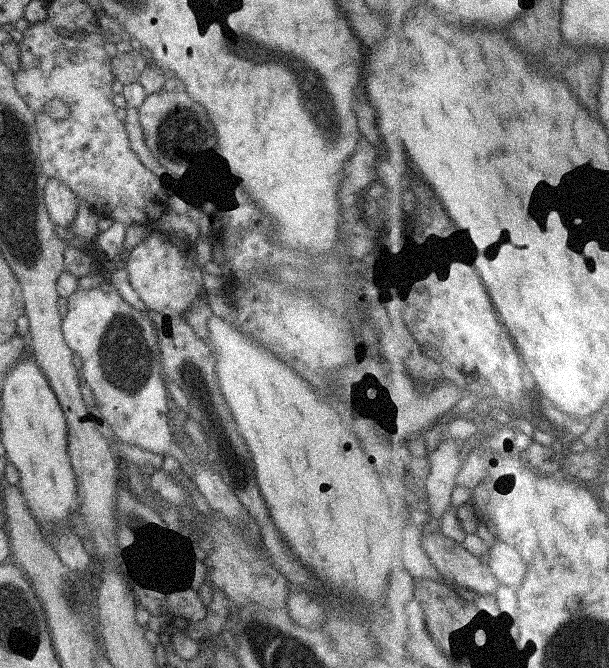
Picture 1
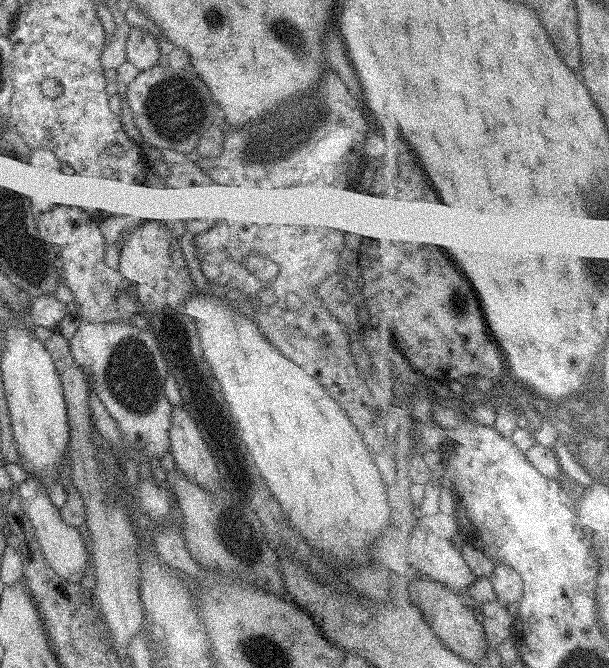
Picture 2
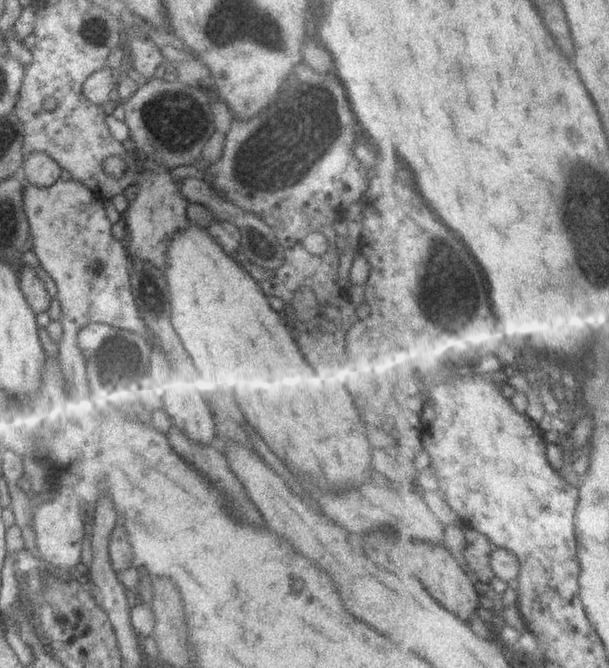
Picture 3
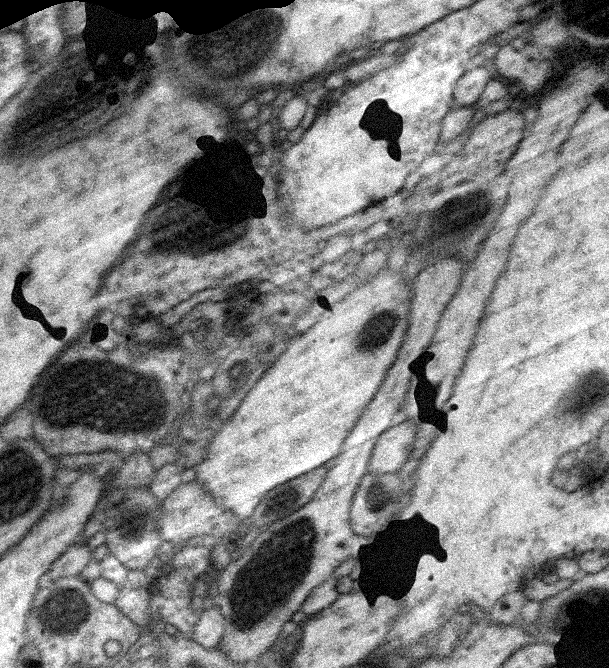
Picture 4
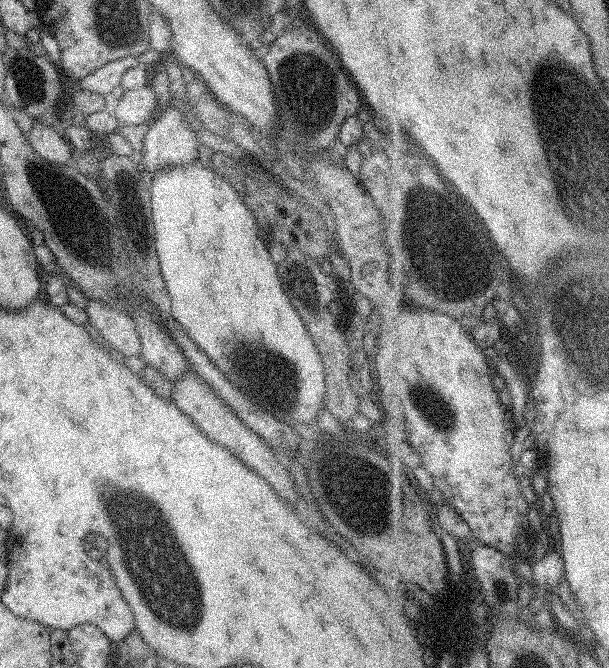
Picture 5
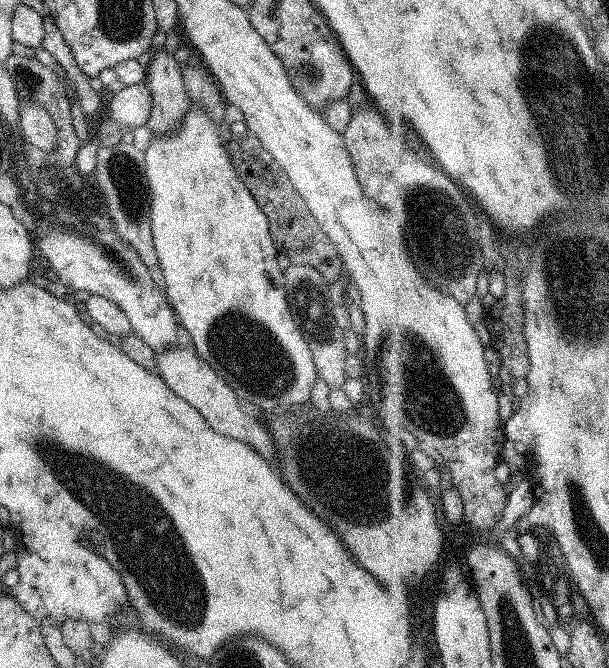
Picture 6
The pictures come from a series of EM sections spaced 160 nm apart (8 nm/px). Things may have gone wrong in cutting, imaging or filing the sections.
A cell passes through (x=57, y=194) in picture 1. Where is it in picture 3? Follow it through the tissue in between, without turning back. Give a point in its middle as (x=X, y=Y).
(x=40, y=171)

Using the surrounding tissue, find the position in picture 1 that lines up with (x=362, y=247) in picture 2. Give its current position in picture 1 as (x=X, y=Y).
(x=374, y=234)

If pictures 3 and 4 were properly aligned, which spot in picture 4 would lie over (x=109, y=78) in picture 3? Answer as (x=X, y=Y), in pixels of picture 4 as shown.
(x=113, y=588)

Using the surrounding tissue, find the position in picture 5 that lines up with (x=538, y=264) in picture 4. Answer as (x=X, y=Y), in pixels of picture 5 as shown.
(x=303, y=578)

